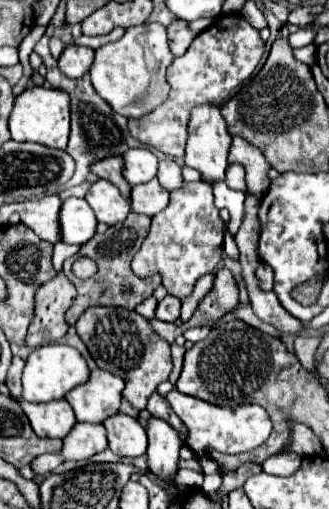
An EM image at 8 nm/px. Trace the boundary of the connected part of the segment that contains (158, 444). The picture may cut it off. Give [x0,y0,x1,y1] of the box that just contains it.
[147,417,183,483]

